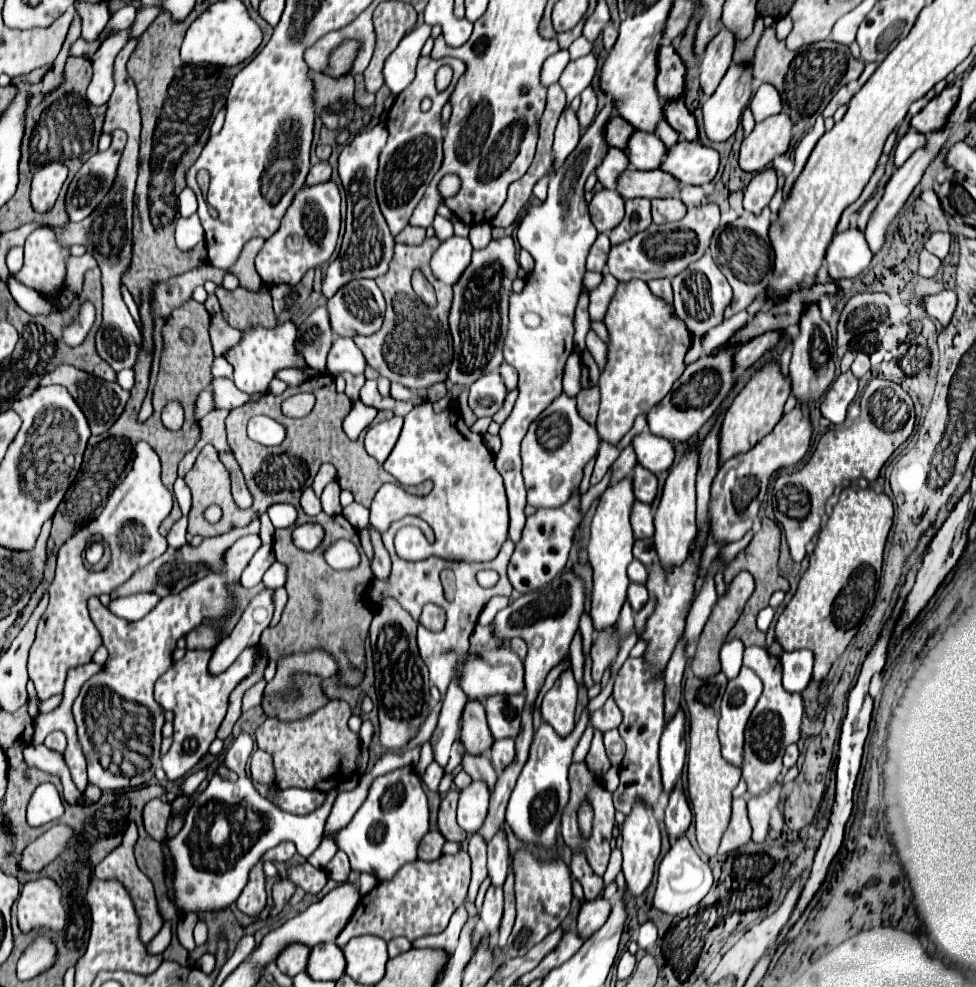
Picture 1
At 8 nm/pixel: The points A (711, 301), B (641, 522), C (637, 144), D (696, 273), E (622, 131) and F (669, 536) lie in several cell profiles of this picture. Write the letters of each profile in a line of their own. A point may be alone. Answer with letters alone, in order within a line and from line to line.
A D
B
C
E
F

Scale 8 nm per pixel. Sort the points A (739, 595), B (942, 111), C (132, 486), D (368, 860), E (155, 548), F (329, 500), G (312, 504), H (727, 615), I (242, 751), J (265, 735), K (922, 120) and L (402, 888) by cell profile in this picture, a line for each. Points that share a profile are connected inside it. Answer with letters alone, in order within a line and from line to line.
A H
B K
C E
D
F
G
I
J
L

